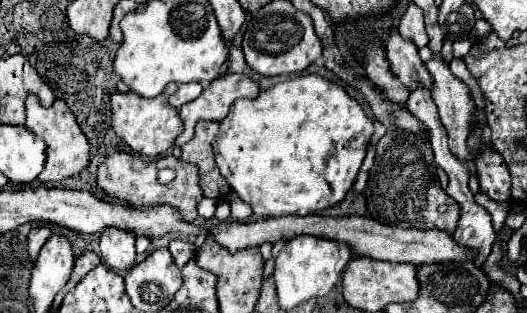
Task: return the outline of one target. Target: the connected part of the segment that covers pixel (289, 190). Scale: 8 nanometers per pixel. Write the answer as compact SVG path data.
M299 75L255 99L237 99L219 125L213 151L221 175L255 215L313 215L347 195L371 133L371 119L341 85L319 75Z

